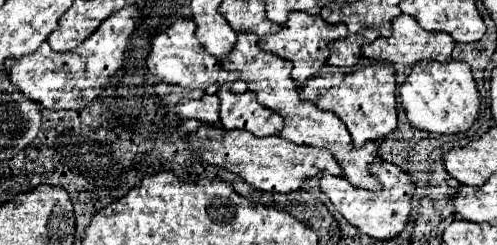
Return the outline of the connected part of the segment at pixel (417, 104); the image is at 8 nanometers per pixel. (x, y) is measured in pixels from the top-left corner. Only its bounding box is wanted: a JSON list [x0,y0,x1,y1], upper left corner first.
[400,61,480,135]

